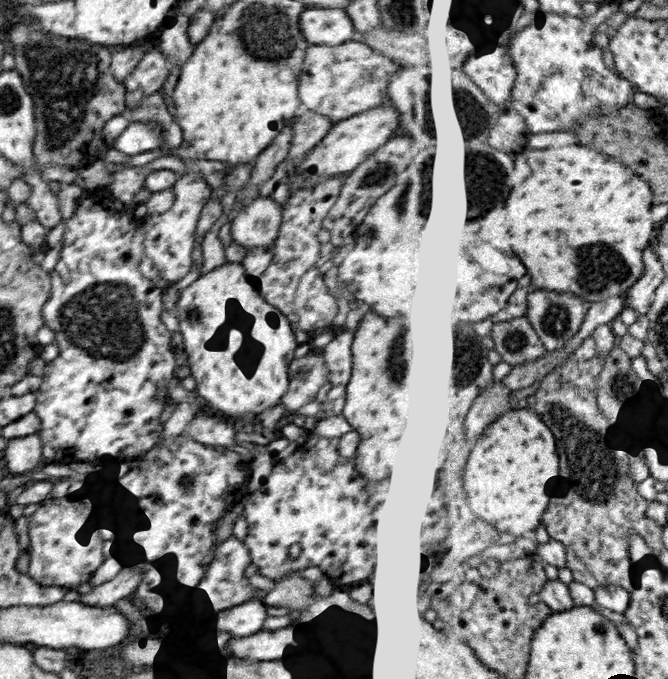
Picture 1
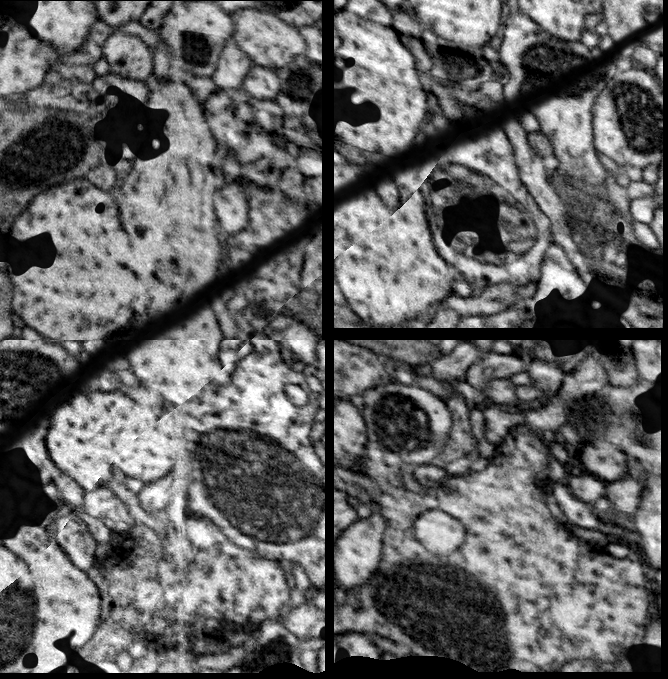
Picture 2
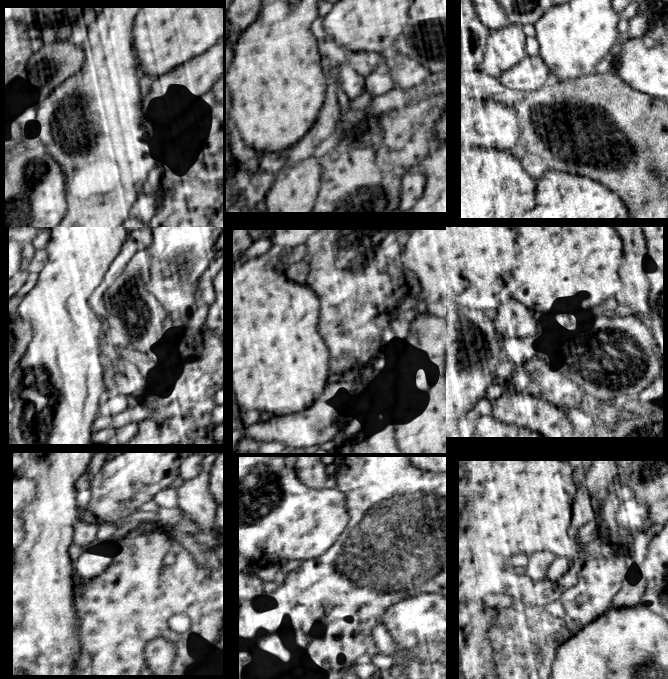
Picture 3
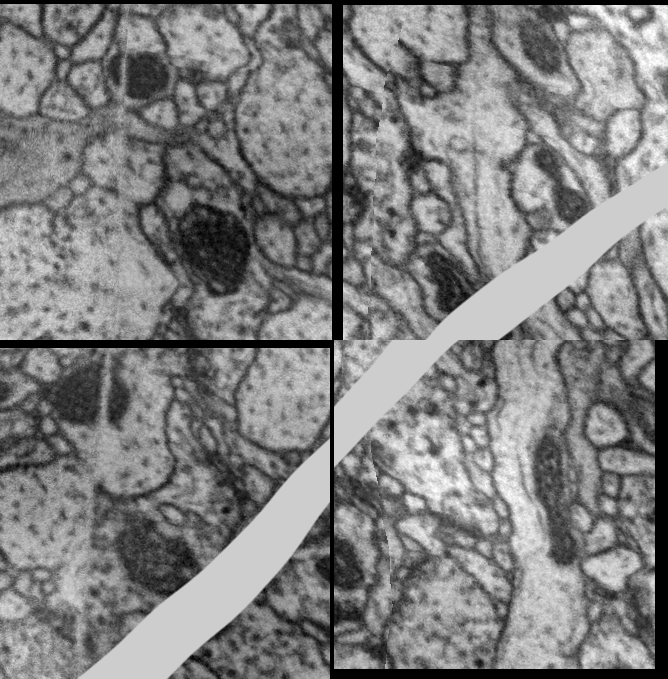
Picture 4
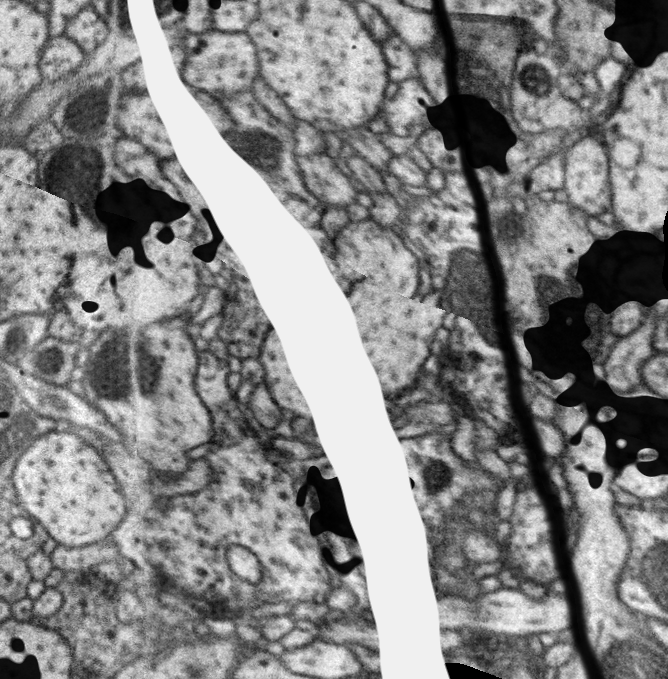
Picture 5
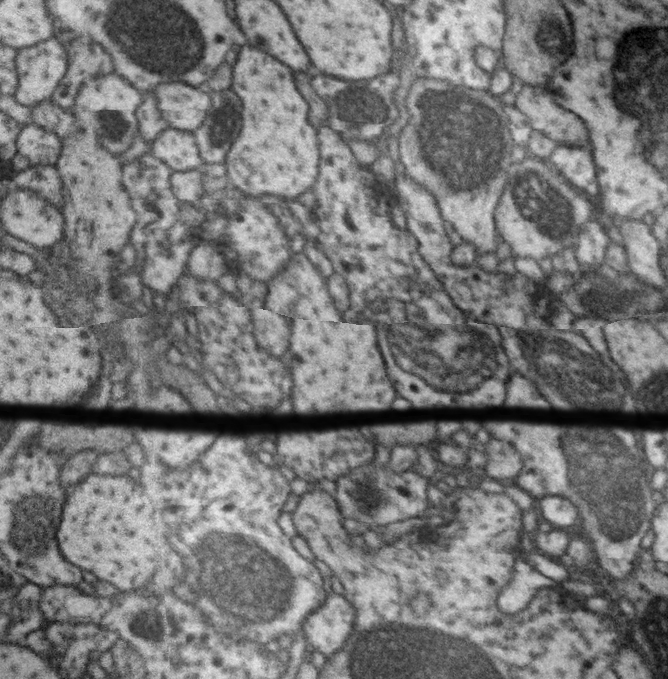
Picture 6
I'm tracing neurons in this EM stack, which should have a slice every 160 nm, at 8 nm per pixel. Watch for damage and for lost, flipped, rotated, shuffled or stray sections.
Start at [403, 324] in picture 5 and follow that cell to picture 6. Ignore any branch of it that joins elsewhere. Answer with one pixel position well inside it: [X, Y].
[341, 384]

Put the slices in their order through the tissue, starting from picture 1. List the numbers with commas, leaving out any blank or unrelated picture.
1, 5, 4, 3, 2, 6

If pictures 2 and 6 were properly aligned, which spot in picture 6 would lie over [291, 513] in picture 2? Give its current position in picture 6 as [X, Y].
[272, 601]

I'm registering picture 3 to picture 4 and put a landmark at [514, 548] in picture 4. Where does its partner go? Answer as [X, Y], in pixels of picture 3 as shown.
[77, 526]

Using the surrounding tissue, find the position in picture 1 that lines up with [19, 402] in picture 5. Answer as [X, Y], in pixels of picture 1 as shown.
[550, 376]

